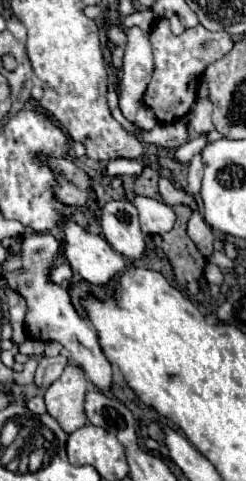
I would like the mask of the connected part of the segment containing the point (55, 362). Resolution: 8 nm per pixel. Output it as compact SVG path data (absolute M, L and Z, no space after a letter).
M57 355L57 357L41 357L37 373L35 373L35 385L37 387L49 387L55 379L61 377L65 365L69 363L67 355Z

